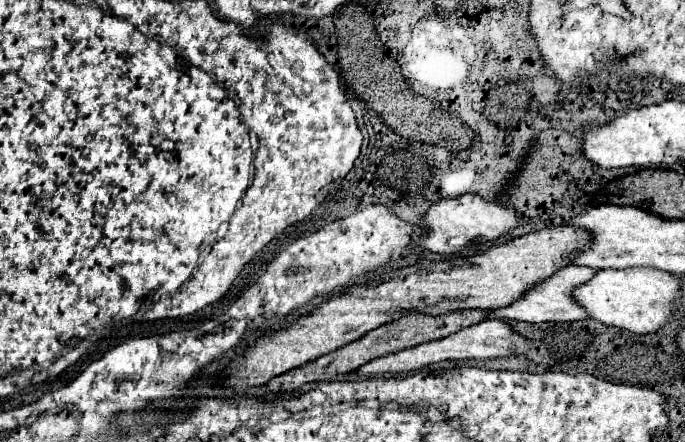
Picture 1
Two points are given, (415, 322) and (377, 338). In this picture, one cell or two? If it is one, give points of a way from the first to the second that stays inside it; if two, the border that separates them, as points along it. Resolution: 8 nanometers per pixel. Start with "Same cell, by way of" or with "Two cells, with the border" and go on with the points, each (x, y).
Same cell, by way of (394, 331)

